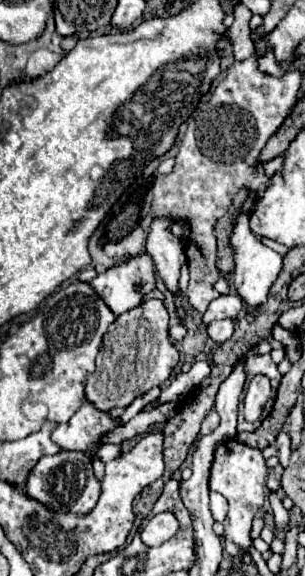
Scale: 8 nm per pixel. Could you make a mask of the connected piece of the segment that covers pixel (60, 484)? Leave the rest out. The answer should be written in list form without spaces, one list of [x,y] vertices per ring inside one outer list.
[[[59,451],[57,455],[43,457],[27,475],[25,495],[43,503],[55,513],[75,513],[87,515],[99,499],[101,483],[93,477],[91,459],[81,451]]]

